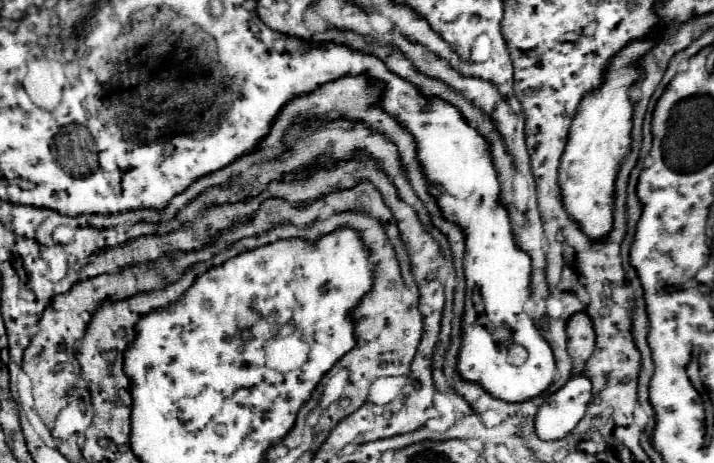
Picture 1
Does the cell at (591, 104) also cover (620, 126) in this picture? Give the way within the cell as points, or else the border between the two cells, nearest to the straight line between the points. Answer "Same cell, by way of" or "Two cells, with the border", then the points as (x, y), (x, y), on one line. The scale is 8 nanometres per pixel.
Same cell, by way of (606, 124)

